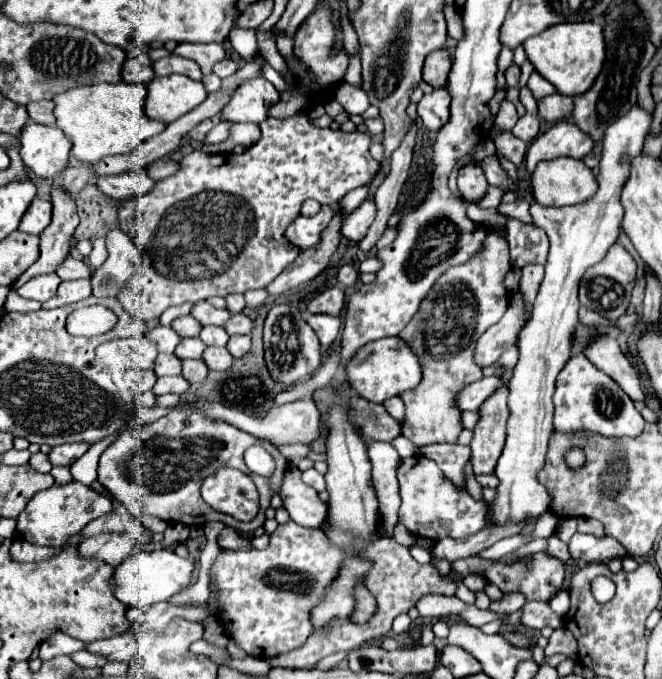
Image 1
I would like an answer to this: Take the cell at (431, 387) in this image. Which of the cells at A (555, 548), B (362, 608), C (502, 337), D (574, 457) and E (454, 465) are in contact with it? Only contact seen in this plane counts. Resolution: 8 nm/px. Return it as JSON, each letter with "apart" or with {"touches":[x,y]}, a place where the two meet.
{"A":"apart","B":"apart","C":{"touches":[488,329]},"D":"apart","E":{"touches":[438,442]}}

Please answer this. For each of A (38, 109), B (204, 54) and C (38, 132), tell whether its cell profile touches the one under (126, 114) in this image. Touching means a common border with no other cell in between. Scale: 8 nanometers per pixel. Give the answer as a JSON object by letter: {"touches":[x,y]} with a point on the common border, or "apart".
{"A":{"touches":[52,111]},"B":"apart","C":{"touches":[64,134]}}

